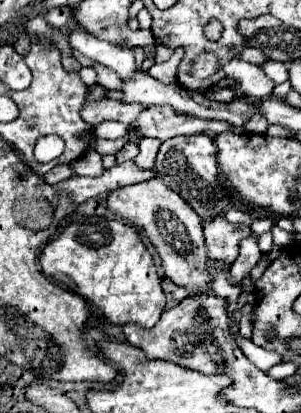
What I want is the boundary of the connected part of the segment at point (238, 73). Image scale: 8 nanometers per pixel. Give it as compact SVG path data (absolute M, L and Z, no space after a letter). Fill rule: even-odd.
M232 59L230 63L226 63L226 79L234 81L234 91L238 91L240 97L248 97L248 99L264 99L268 97L274 87L273 81L270 81L262 69L258 65L240 61L240 59Z

